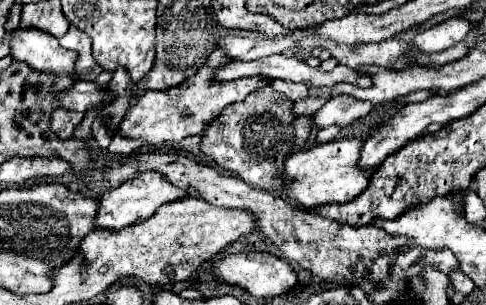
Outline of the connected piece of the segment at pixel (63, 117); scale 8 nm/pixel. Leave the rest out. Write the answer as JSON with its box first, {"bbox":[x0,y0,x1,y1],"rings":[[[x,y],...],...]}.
{"bbox":[50,110,82,138],"rings":[[[54,110],[52,118],[50,118],[50,130],[58,136],[58,138],[70,138],[74,128],[80,124],[82,120],[82,112],[66,112],[66,110]]]}

